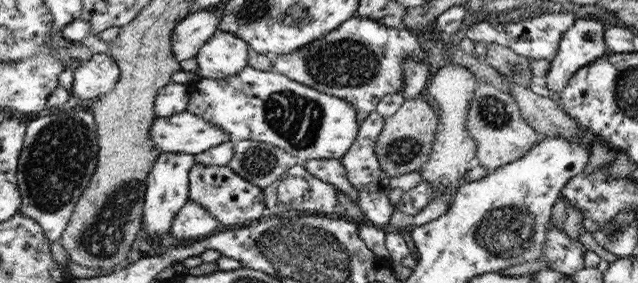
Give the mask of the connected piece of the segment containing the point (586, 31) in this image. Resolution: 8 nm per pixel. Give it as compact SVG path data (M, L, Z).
M594 18L577 19L564 33L557 56L550 60L551 69L545 75L545 86L559 93L581 68L607 54L604 33L608 27Z

